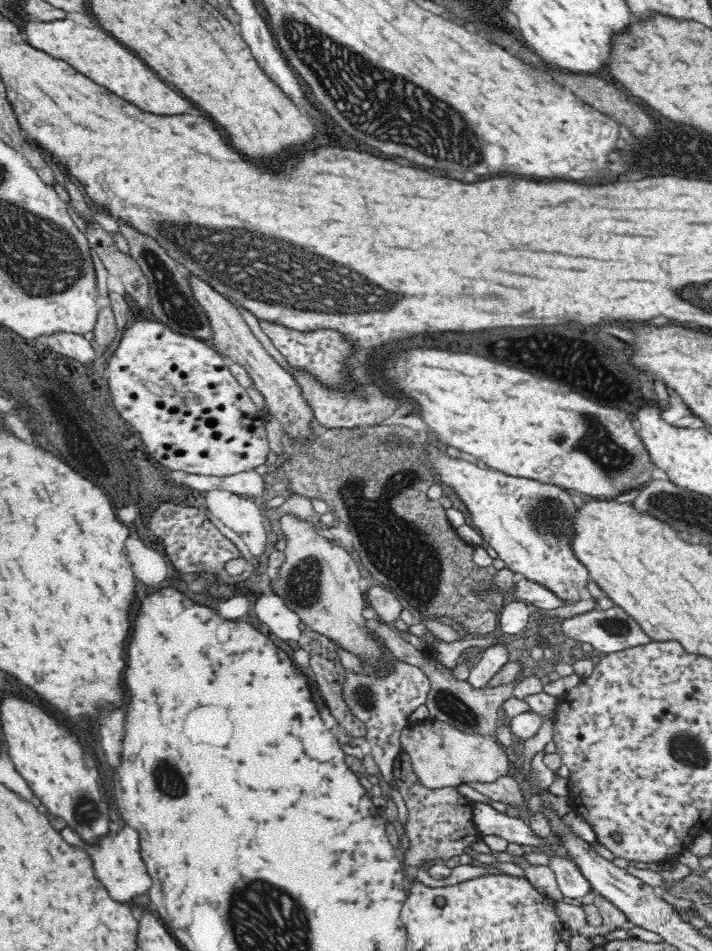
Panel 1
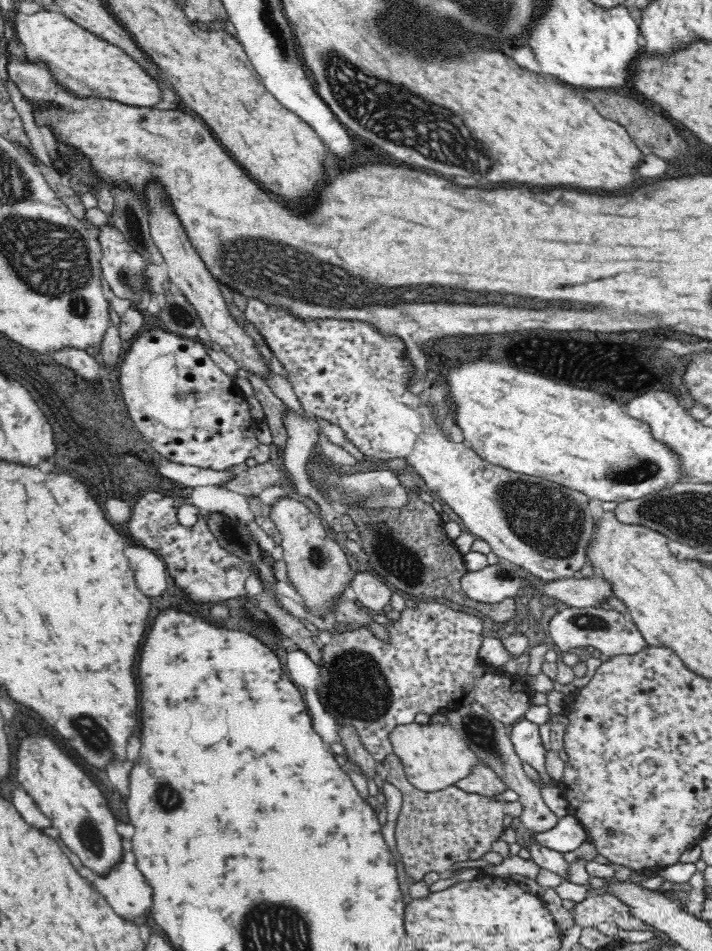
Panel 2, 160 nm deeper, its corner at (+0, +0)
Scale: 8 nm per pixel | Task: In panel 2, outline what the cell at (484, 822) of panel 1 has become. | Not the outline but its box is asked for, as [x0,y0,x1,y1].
[534,815,587,854]

